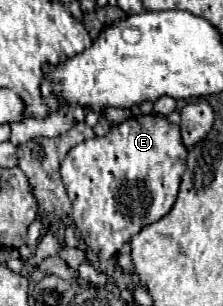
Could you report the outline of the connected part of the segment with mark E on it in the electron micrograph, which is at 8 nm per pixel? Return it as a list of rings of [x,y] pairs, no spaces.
[[[156,114],[132,116],[126,122],[114,126],[106,136],[84,140],[68,152],[60,172],[74,208],[72,218],[84,242],[100,260],[110,260],[134,234],[170,212],[176,202],[180,178],[186,170],[186,156],[188,150],[182,144],[180,128]]]

